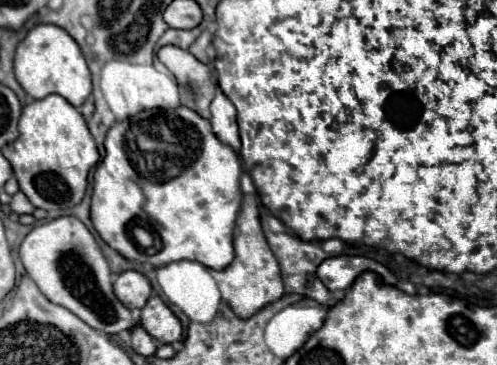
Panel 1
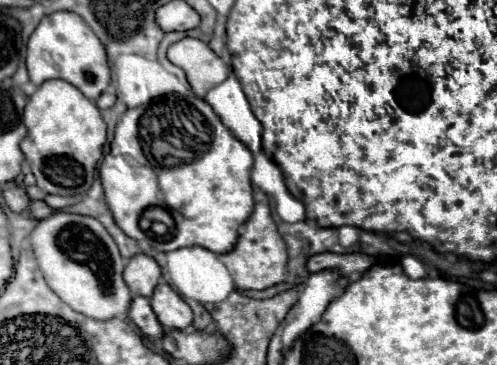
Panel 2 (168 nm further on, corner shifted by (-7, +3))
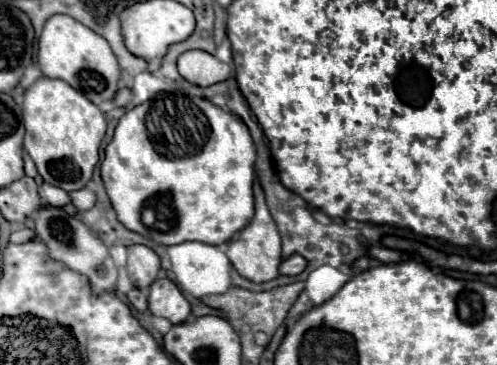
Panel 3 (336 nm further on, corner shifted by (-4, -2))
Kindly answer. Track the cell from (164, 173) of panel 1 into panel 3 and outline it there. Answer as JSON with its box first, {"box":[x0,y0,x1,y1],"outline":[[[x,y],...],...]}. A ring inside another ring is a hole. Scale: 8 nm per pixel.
{"box":[101,93,255,247],"outline":[[[163,93],[157,95],[153,101],[145,101],[133,107],[119,119],[113,141],[105,149],[105,159],[101,163],[101,177],[119,223],[123,223],[129,231],[135,231],[143,237],[151,237],[155,243],[167,247],[185,241],[223,245],[253,217],[253,189],[251,189],[255,177],[253,165],[255,165],[255,145],[247,125],[239,117],[215,107],[211,101],[203,97],[189,97],[183,93]],[[155,197],[169,197],[171,209],[177,217],[177,227],[163,235],[161,233],[155,235],[141,223],[143,205]]]}

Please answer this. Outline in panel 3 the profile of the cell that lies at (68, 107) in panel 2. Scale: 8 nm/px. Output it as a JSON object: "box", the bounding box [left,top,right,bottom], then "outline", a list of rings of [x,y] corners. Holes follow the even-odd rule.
{"box":[23,77,105,193],"outline":[[[39,77],[27,91],[23,101],[25,141],[23,147],[35,161],[37,173],[45,183],[67,193],[83,189],[99,163],[99,145],[105,135],[105,115],[83,93],[59,79]]]}

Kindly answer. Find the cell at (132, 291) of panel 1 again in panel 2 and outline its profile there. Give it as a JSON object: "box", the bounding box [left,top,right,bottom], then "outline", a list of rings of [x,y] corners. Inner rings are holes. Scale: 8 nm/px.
{"box":[124,254,160,298],"outline":[[[136,254],[126,264],[124,280],[132,294],[150,298],[158,280],[160,280],[160,266],[152,256]]]}

